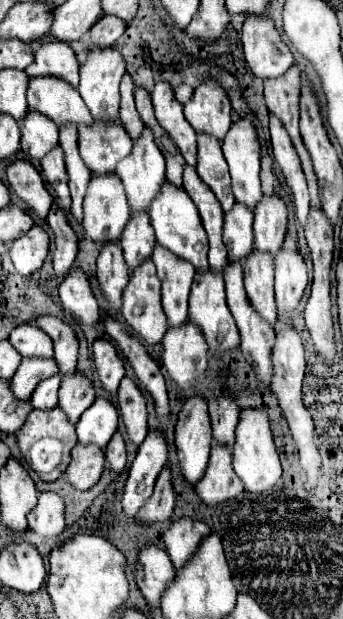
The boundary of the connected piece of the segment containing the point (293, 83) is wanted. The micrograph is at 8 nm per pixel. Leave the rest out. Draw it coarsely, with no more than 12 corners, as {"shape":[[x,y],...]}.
{"shape":[[300,72],[264,82],[268,110],[284,124],[302,162],[310,206],[320,208],[310,156],[298,132]]}

